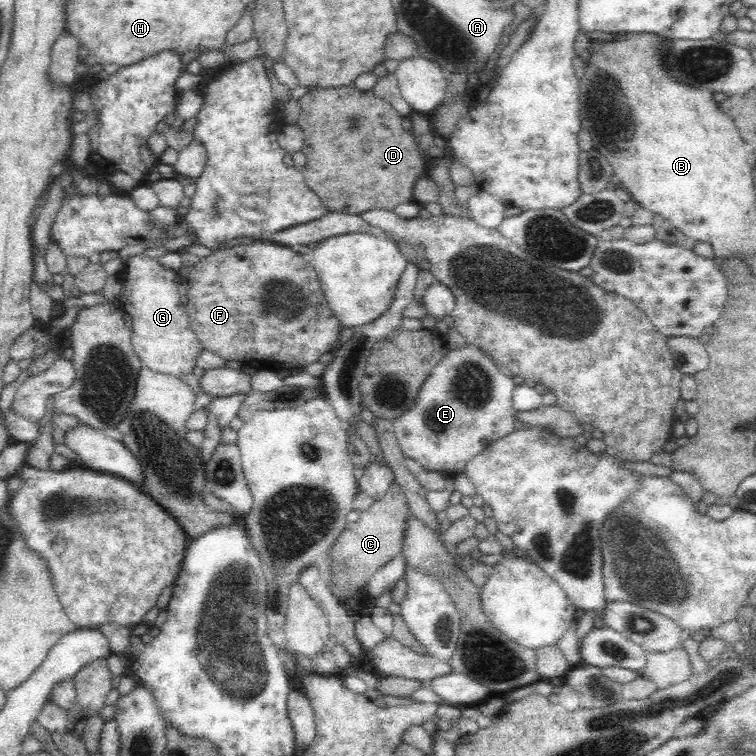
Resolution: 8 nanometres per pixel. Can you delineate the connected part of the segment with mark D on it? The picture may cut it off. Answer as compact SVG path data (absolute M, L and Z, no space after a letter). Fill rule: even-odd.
M344 85L309 89L299 98L299 105L296 124L305 133L301 151L306 155L306 164L302 171L306 184L322 199L329 212L362 215L372 208L393 211L399 204L413 200L413 186L424 172L427 157L418 148L412 132L402 128L403 117L389 102L376 97L372 89L360 90L354 85Z

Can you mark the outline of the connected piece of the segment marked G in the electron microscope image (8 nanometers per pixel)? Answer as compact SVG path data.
M137 254L124 260L124 268L116 277L117 281L121 283L118 304L132 317L131 341L142 366L154 372L161 372L180 379L184 374L192 373L193 369L197 367L196 358L204 348L192 330L187 305L180 301L178 285L182 279L178 272L173 269L166 269L158 262L157 258Z

